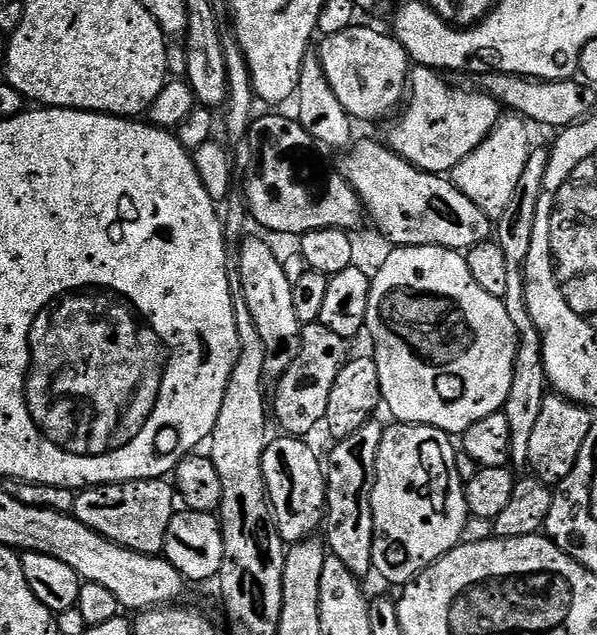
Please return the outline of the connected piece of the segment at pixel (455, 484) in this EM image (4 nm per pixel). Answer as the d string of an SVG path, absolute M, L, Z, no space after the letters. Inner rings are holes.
M400 423L390 424L385 429L383 439L379 443L379 455L375 463L375 479L373 480L373 490L371 491L371 511L373 512L373 567L376 576L381 576L383 580L390 581L396 587L404 586L420 575L424 569L434 565L443 555L447 555L457 545L462 544L461 536L463 527L468 523L470 515L465 498L465 482L459 479L459 471L455 471L455 455L457 449L453 445L454 438L450 434L439 431L435 427L426 425L402 425Z

